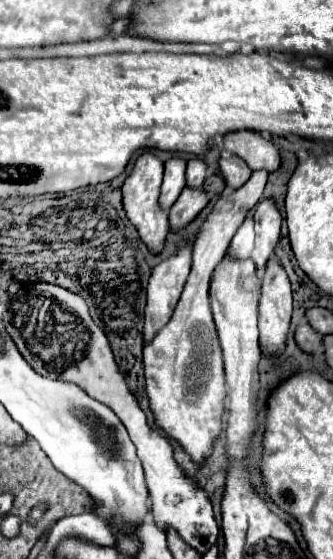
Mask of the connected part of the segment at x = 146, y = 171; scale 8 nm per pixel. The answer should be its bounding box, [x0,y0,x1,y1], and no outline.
[122,151,168,253]

